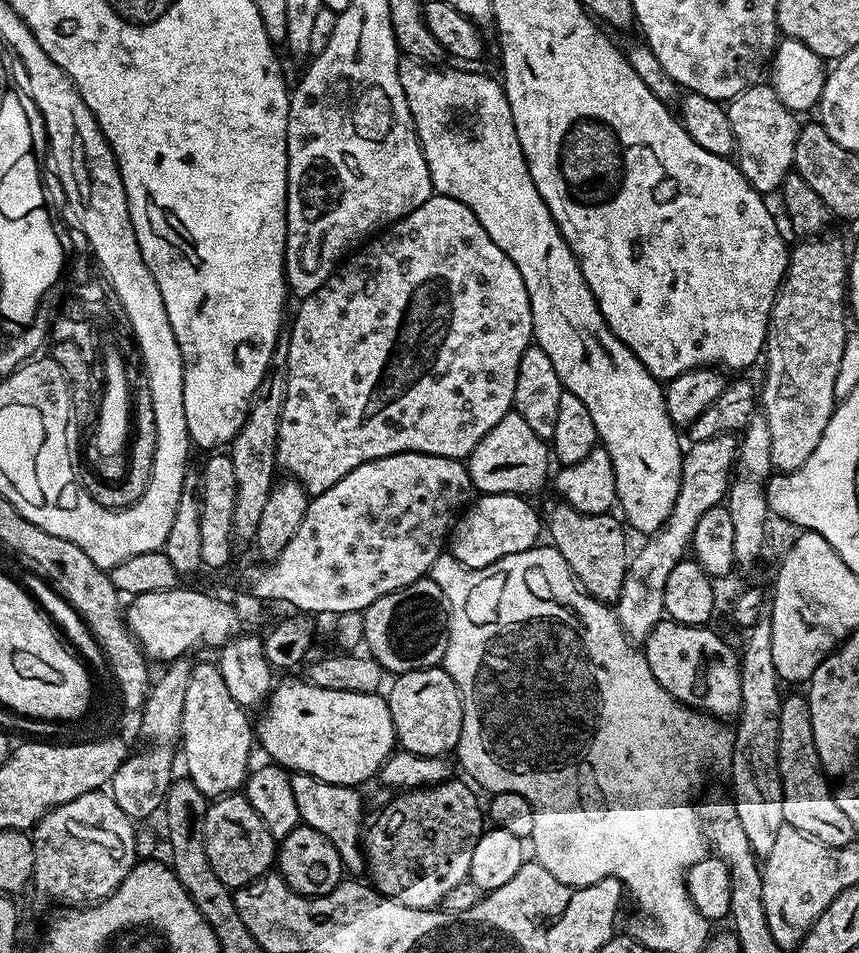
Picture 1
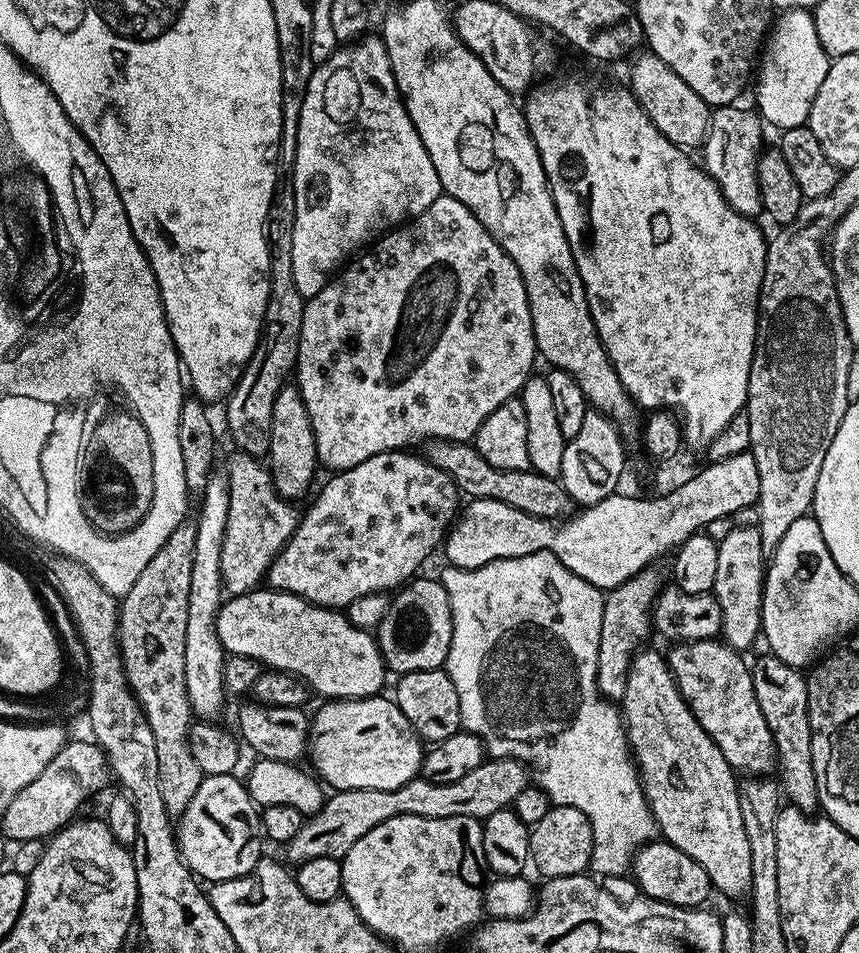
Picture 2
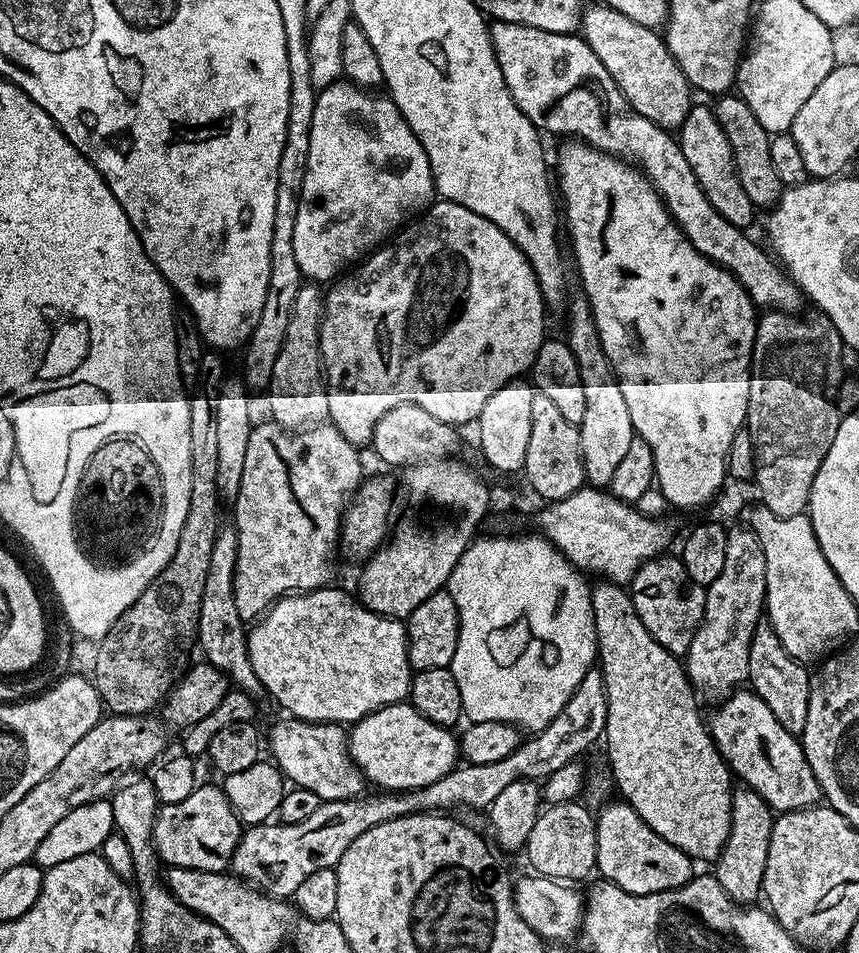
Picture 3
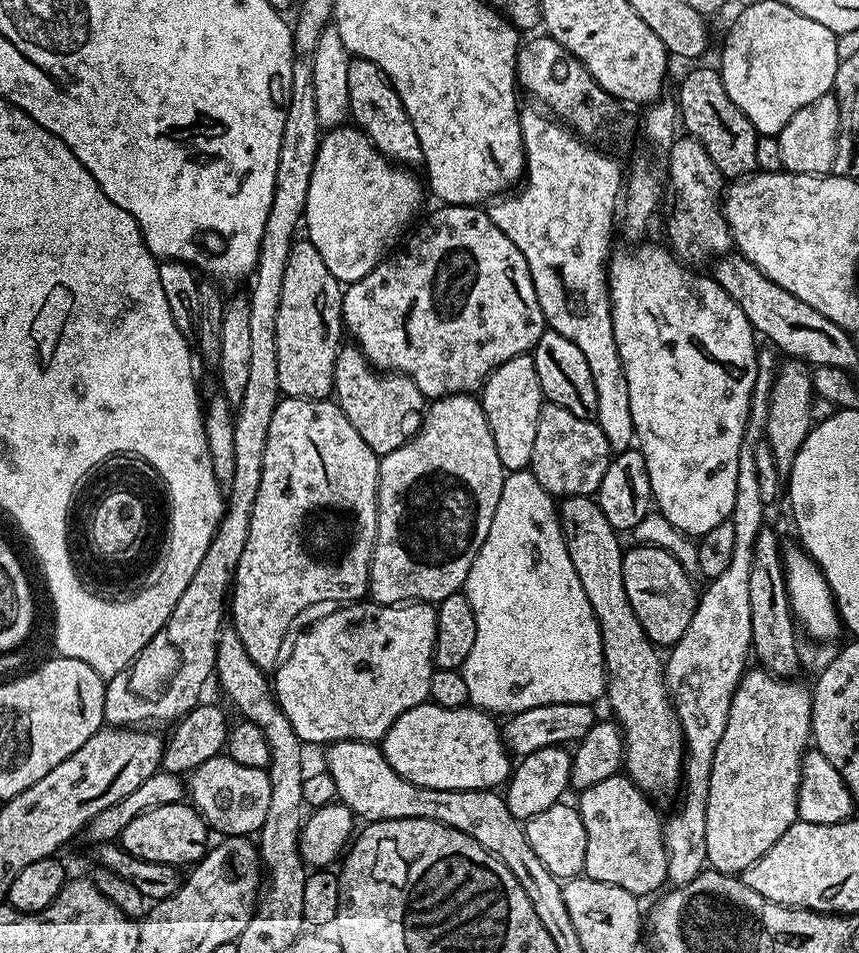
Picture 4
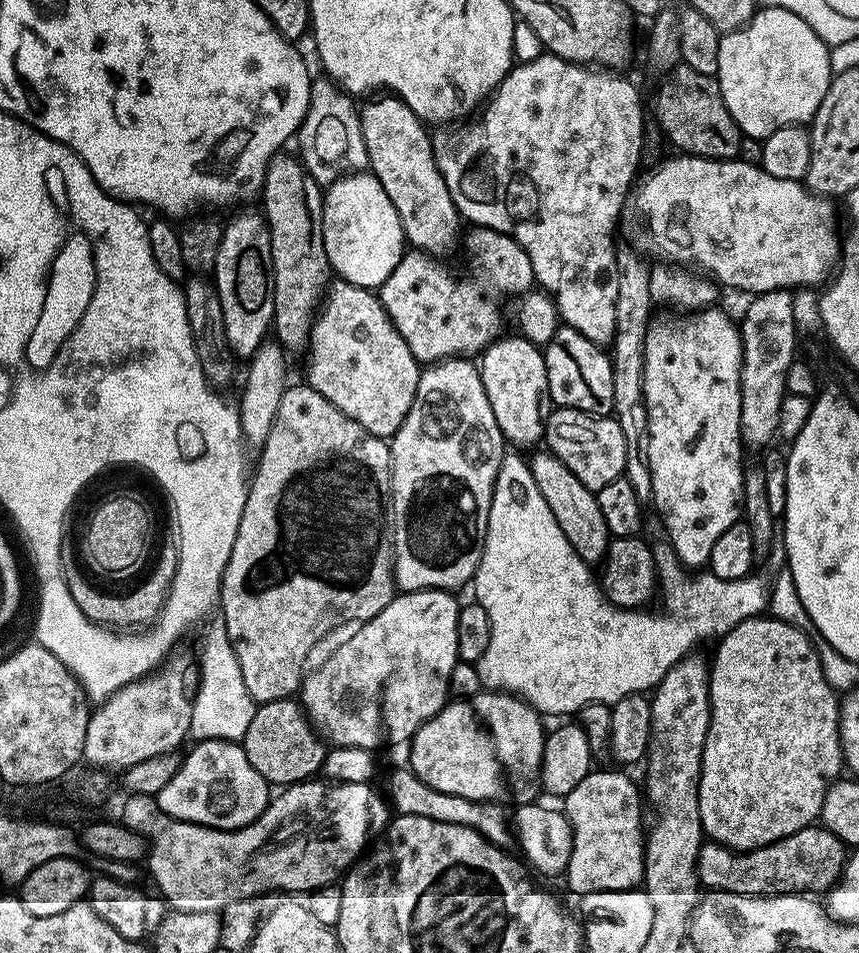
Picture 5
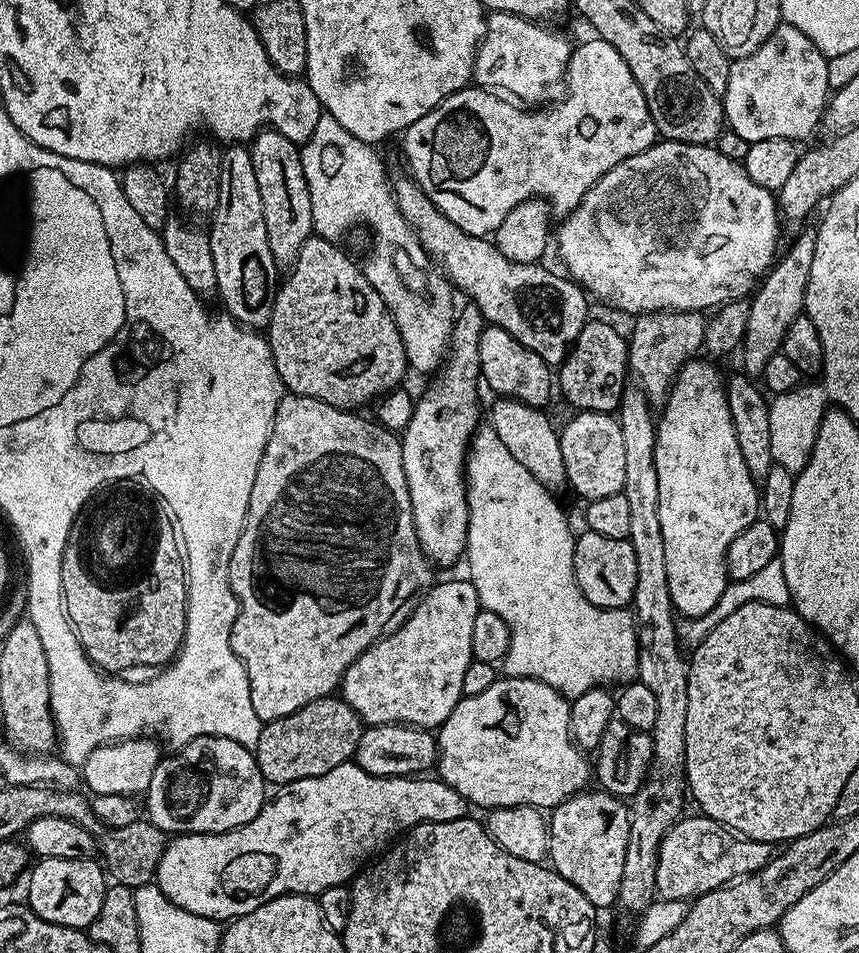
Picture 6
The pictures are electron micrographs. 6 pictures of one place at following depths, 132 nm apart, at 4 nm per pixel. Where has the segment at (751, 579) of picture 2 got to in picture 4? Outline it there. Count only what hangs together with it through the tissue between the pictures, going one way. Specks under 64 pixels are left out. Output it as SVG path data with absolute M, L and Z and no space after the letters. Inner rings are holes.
M764 346L756 353L756 361L758 362L758 370L756 371L756 381L754 382L754 390L752 391L752 405L748 411L748 424L744 427L744 441L740 447L740 453L738 454L738 490L736 491L736 497L734 498L734 510L730 517L732 525L734 526L734 555L730 558L730 567L718 574L718 578L707 581L706 587L708 589L699 593L696 601L696 613L694 618L690 622L690 626L686 630L686 634L682 634L682 638L678 638L676 644L671 645L669 656L666 656L666 679L668 682L668 695L672 697L672 705L676 711L676 717L680 723L680 729L684 732L684 747L686 749L686 759L684 761L684 770L682 773L682 792L684 788L684 801L676 808L676 813L672 817L663 821L664 828L664 849L666 850L666 862L668 863L668 876L667 883L672 886L679 886L690 882L700 872L705 871L708 859L706 858L706 798L708 797L708 791L710 790L710 770L712 769L712 763L714 762L714 750L718 750L718 741L722 739L722 730L726 730L726 718L730 714L730 702L734 698L734 690L738 690L740 685L740 679L744 677L746 669L749 667L748 656L750 660L750 653L752 652L752 635L750 634L750 562L754 562L754 538L758 538L761 528L765 527L766 520L764 520L764 512L766 512L766 505L762 502L762 494L758 494L758 470L754 466L754 450L756 445L761 443L765 439L764 431L766 430L766 422L768 421L768 407L770 406L770 394L772 393L772 384L776 380L776 370L778 367L778 359L776 360L777 353L773 351L771 347Z

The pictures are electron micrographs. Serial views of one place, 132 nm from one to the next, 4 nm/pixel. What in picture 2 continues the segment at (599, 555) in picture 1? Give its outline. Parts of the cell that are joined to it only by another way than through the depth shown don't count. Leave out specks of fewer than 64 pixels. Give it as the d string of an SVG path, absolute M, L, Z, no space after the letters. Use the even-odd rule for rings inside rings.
M430 440L423 448L424 459L438 466L438 470L450 474L450 478L465 497L473 500L497 499L498 502L514 506L526 514L553 522L567 517L573 511L574 502L559 479L543 476L531 470L502 470L490 466L490 462L482 458L475 446L463 440Z

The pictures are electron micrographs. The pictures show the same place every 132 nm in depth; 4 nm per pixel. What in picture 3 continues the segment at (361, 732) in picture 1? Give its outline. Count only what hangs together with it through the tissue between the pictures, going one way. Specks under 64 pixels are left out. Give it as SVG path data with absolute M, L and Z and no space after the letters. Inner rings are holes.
M411 703L388 704L377 712L371 712L356 721L350 728L348 750L352 761L360 767L361 774L369 785L377 784L380 790L411 790L430 786L430 782L438 782L458 764L458 740L449 729L430 722L430 718L422 718Z

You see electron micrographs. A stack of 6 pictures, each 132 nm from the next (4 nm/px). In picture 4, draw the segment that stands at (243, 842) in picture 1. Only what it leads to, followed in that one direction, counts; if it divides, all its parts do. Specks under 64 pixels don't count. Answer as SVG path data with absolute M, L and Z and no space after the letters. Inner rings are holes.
M181 802L162 806L154 806L136 818L122 830L118 843L134 858L142 858L146 862L162 862L173 866L180 864L195 865L203 858L210 847L210 829L198 809L191 803Z

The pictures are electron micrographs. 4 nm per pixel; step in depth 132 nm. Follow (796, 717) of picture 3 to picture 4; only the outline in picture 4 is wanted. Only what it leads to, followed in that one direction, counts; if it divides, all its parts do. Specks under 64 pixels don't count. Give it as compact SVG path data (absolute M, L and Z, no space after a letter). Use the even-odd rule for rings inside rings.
M771 526L761 528L758 538L754 538L754 562L750 562L750 634L752 652L755 659L756 656L760 659L757 661L764 671L781 678L795 677L801 671L796 645L798 623L788 597L784 553Z

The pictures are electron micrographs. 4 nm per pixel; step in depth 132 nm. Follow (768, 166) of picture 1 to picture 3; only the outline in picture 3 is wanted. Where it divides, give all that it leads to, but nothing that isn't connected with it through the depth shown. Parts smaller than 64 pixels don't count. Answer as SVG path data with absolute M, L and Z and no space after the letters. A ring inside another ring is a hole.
M700 102L693 103L686 118L678 129L678 139L682 154L686 154L686 162L690 162L690 170L694 170L694 178L698 178L698 186L710 198L710 206L726 218L736 228L751 229L752 219L758 215L757 209L746 198L746 190L742 190L742 182L736 173L736 163L728 136L722 130L715 111Z

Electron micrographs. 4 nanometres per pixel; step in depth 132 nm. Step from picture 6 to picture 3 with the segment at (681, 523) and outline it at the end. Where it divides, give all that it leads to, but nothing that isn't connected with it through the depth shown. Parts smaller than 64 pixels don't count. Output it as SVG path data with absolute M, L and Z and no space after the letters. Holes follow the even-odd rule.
M568 138L563 141L564 144L556 152L556 164L554 160L554 176L560 179L560 188L558 184L558 196L562 201L562 216L568 219L568 228L566 224L566 232L572 235L572 250L576 254L576 266L580 270L580 278L584 286L583 297L588 301L588 304L592 308L592 317L596 323L596 329L598 330L598 338L602 342L602 350L606 354L606 358L612 363L612 369L614 374L620 379L620 385L622 386L622 398L626 398L626 406L630 410L630 422L632 423L632 431L635 435L640 436L646 442L646 446L650 446L650 450L654 454L654 470L656 471L655 483L658 485L660 492L668 499L669 505L673 509L676 508L700 508L703 504L708 504L716 495L720 492L720 487L723 486L724 480L728 476L728 451L730 450L730 442L734 442L734 434L741 431L745 427L748 419L748 399L750 398L750 378L752 377L752 351L754 350L754 338L756 337L756 321L757 321L757 305L749 302L748 292L743 286L740 285L740 280L732 273L727 272L721 264L716 264L708 256L698 254L698 250L694 250L694 246L689 242L682 234L682 230L672 220L672 215L668 213L668 207L664 205L664 200L658 193L656 193L656 187L649 181L648 177L640 171L634 164L629 164L627 160L612 156L608 152L600 152L596 148L590 147L590 145L583 143L575 138ZM745 304L744 312L748 317L743 320L740 316L732 316L729 320L723 320L720 317L720 311L723 308L729 308L730 311L736 312L740 307Z

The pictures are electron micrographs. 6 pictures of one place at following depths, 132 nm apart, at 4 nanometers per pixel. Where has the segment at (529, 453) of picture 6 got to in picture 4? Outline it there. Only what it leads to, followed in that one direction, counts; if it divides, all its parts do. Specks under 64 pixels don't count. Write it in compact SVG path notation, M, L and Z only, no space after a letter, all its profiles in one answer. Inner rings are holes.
M563 497L558 504L558 515L570 562L574 562L574 570L578 570L578 582L582 582L582 590L586 590L586 598L590 598L590 606L598 618L604 650L606 701L612 707L611 715L624 731L623 771L645 794L672 792L675 788L677 791L686 759L684 732L680 729L672 697L668 695L665 661L656 653L659 652L657 645L653 644L646 630L642 630L642 622L638 622L638 614L634 614L634 606L630 606L630 598L626 598L626 582L622 582L622 558L625 549L620 548L621 537L616 528L610 526L606 514L602 514L600 505L593 497Z

